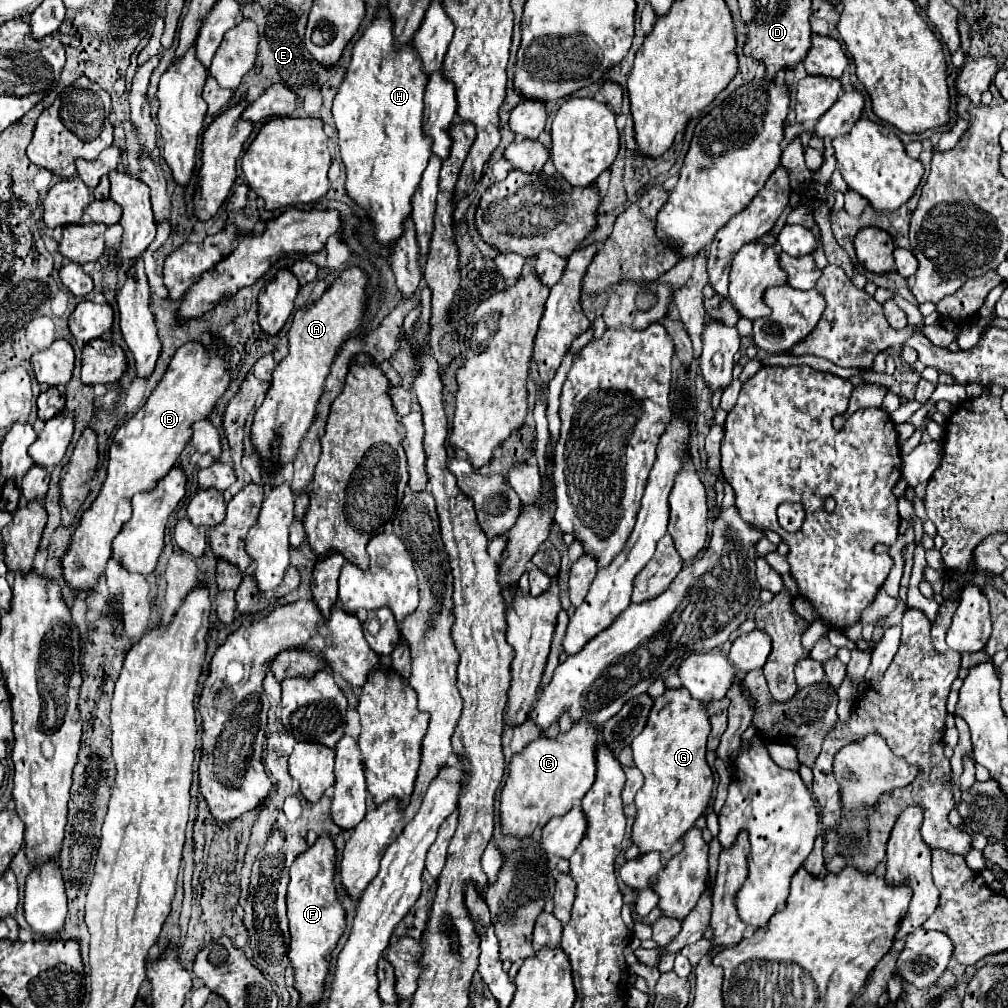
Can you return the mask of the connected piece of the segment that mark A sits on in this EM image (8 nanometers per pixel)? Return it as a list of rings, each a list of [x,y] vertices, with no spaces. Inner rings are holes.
[[[351,267],[329,285],[317,303],[295,313],[293,325],[289,329],[289,355],[275,367],[271,387],[263,405],[257,409],[251,427],[251,443],[259,457],[265,461],[263,469],[271,469],[269,445],[277,435],[281,437],[281,465],[287,465],[295,459],[299,441],[303,441],[307,429],[313,425],[315,403],[321,395],[323,381],[329,375],[329,367],[349,333],[361,325],[365,311],[365,287],[367,275],[361,269]]]

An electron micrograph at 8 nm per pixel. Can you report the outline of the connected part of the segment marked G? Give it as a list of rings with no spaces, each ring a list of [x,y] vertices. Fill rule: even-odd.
[[[685,687],[681,689],[667,689],[659,699],[655,699],[655,705],[649,713],[649,721],[641,735],[631,743],[633,747],[633,761],[635,767],[643,773],[645,783],[635,795],[635,807],[637,817],[633,821],[631,841],[639,847],[639,855],[657,851],[661,853],[661,865],[665,865],[671,857],[675,857],[681,847],[681,837],[695,825],[695,821],[705,813],[705,807],[711,799],[713,791],[713,773],[705,761],[705,743],[709,735],[709,715],[705,713],[705,707],[701,701],[693,699]]]

